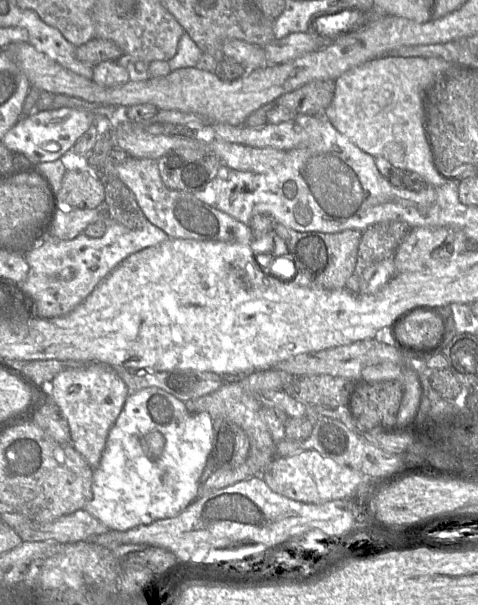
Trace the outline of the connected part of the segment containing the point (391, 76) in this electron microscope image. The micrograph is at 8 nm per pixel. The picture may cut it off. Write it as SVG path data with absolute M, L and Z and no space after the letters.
M388 56L373 59L345 72L334 81L333 101L323 114L341 134L374 158L383 157L392 166L414 172L431 185L443 185L448 179L435 167L425 131L425 93L450 69L458 72L459 67L438 58Z

